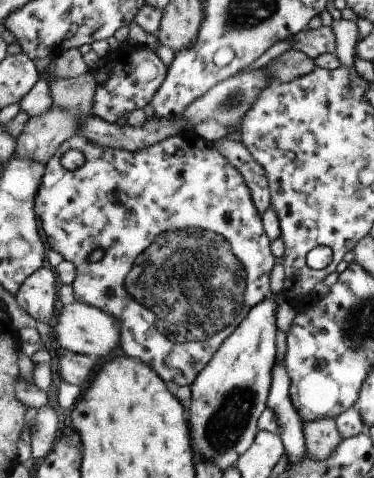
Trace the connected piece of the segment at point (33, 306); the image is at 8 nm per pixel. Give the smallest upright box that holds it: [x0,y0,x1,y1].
[17,264,58,326]

